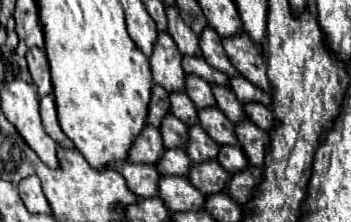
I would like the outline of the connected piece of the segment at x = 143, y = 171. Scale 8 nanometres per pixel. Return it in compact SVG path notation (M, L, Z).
M126 163L120 173L126 179L132 193L136 193L140 199L148 199L148 197L158 195L158 183L160 183L162 175L158 173L156 167Z

